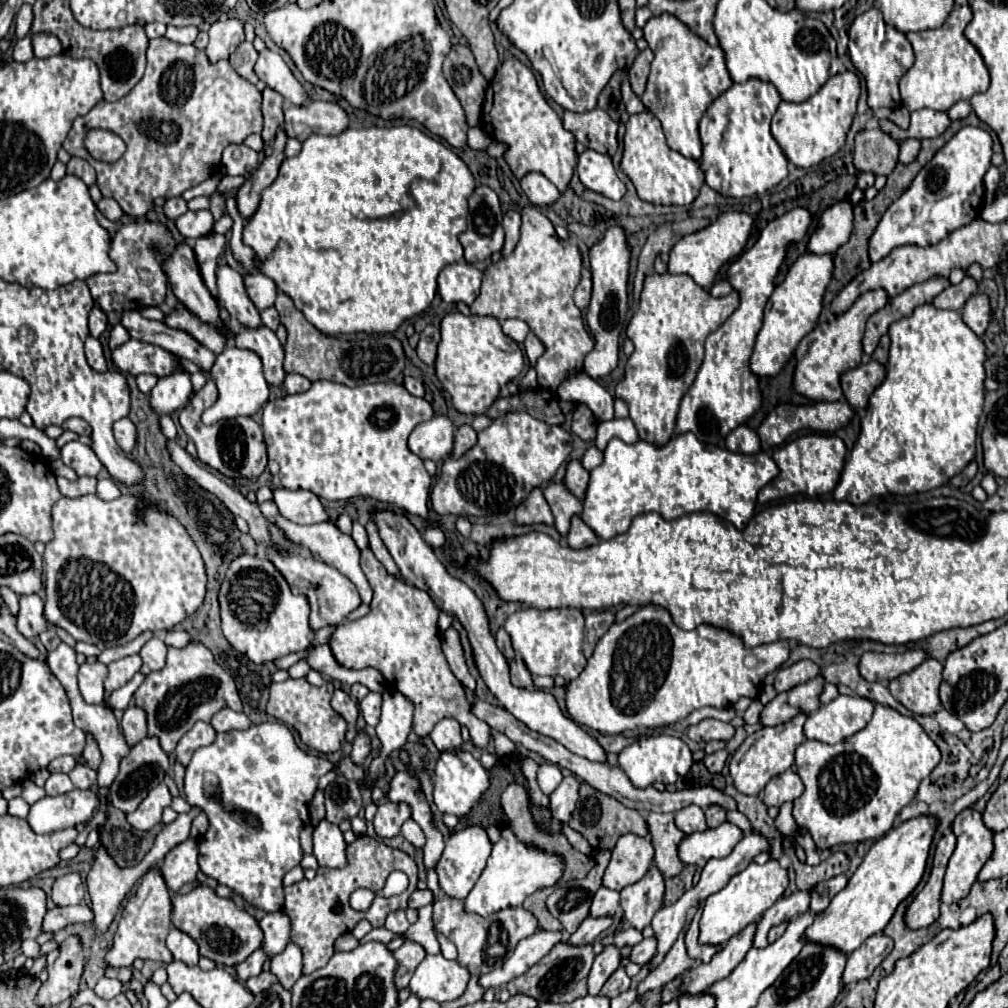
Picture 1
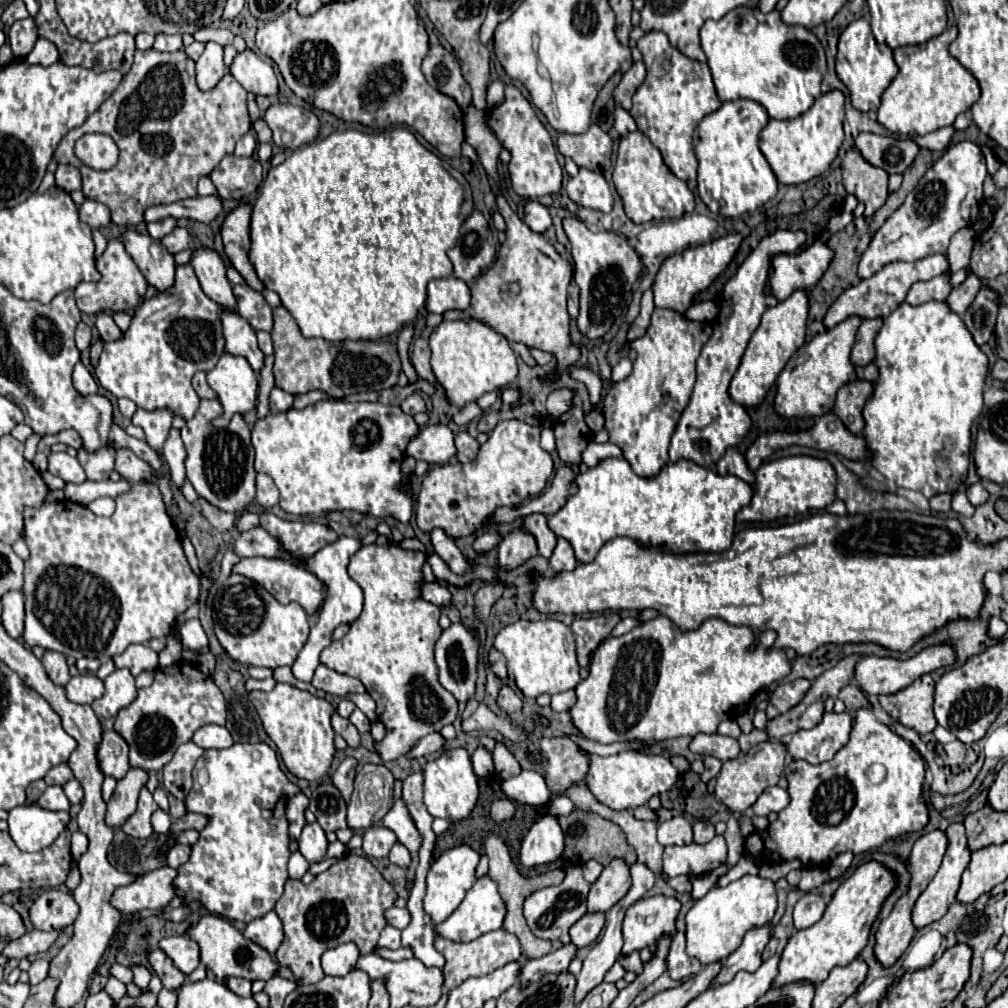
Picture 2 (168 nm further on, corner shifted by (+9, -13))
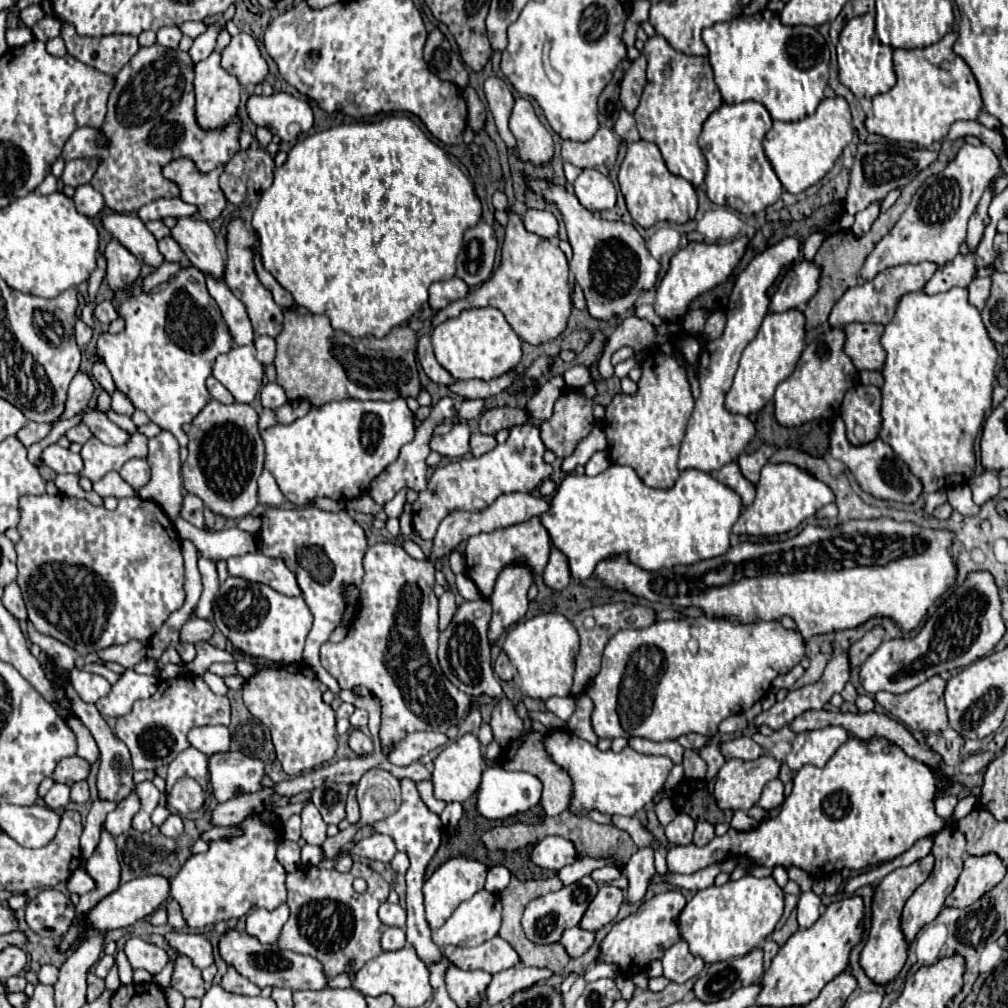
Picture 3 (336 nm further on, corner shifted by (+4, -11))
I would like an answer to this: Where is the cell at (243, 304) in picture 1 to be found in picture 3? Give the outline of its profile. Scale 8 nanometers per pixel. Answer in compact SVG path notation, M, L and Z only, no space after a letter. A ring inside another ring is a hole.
M181 217L171 229L171 235L181 245L183 253L193 267L203 271L209 277L223 279L225 275L225 257L217 247L213 229L203 219Z

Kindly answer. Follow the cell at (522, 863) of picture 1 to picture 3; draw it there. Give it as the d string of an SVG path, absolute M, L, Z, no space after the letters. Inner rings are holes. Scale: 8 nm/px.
M481 889L469 901L463 901L443 927L433 931L433 943L439 947L477 947L495 937L499 927L501 901L495 893Z

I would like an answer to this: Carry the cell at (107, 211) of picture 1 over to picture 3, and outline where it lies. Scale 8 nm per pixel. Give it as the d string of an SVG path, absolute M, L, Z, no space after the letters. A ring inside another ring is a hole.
M81 185L77 187L75 195L73 195L73 201L77 205L77 211L81 215L87 215L87 217L95 217L95 215L101 215L103 209L105 209L105 201L101 197L99 191L95 191L91 185Z

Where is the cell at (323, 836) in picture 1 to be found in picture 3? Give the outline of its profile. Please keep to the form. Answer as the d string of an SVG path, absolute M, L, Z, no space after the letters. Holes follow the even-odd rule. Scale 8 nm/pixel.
M309 801L305 805L305 809L301 811L301 819L303 819L303 839L309 843L309 845L323 845L327 835L327 823L321 819L321 815L317 813L317 807Z

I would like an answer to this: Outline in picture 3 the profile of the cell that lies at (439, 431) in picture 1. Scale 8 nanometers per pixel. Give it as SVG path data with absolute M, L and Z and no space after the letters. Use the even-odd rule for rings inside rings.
M455 423L455 427L445 435L435 435L429 443L431 451L437 451L443 457L457 459L469 453L469 427L465 423Z

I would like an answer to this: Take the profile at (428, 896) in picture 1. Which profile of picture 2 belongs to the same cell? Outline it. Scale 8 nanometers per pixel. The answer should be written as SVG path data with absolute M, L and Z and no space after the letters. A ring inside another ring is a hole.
M390 907L388 911L384 911L386 923L396 927L396 929L404 929L410 923L410 915L406 909L398 909L398 907Z

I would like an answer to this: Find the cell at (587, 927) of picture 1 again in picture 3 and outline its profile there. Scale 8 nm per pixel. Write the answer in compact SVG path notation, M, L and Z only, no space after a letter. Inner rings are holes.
M515 965L511 969L505 969L501 973L493 975L493 983L485 991L485 1001L483 1007L491 1007L497 1001L503 1001L511 997L513 993L527 989L535 983L543 983L551 977L553 973L545 967L527 967L527 965Z

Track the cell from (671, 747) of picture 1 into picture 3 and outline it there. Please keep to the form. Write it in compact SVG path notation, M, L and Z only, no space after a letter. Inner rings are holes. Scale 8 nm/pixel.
M567 729L549 731L545 737L545 747L551 759L565 771L569 771L573 779L575 791L569 809L575 813L597 809L607 815L635 815L637 811L653 803L655 795L663 789L663 783L673 769L673 761L669 757L645 755L631 747L625 747L621 753L599 751L589 741L577 737Z

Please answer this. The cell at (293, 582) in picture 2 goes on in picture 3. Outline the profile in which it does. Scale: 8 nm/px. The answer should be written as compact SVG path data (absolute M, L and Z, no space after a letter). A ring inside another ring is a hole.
M249 553L243 557L229 557L227 569L229 569L229 575L233 577L265 583L275 591L279 591L281 595L287 595L287 597L301 595L295 573L281 559L273 559L263 553Z

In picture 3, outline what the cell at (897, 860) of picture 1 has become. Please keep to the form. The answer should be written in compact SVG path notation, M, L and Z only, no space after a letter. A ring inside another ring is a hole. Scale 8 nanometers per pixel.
M853 895L831 903L813 927L803 931L799 929L797 933L793 933L789 941L779 949L771 967L765 971L761 979L763 989L757 997L757 1005L801 1007L813 1001L837 973L847 969L849 953L855 945L861 943L863 937L863 919L865 919L863 897Z

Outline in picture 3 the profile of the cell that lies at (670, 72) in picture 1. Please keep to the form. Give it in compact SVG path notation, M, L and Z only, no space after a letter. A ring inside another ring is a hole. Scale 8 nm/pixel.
M653 35L645 41L643 55L647 59L647 85L635 109L635 121L639 135L645 141L655 143L673 175L687 179L693 187L699 187L705 179L707 161L697 145L703 121L723 105L721 93L713 79L713 69L707 57L695 57L675 51L665 37Z

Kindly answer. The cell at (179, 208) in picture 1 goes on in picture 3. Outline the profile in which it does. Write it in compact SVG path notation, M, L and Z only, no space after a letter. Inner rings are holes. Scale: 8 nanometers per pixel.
M147 221L145 227L155 235L155 239L163 239L163 237L167 237L171 233L169 227L163 221Z

